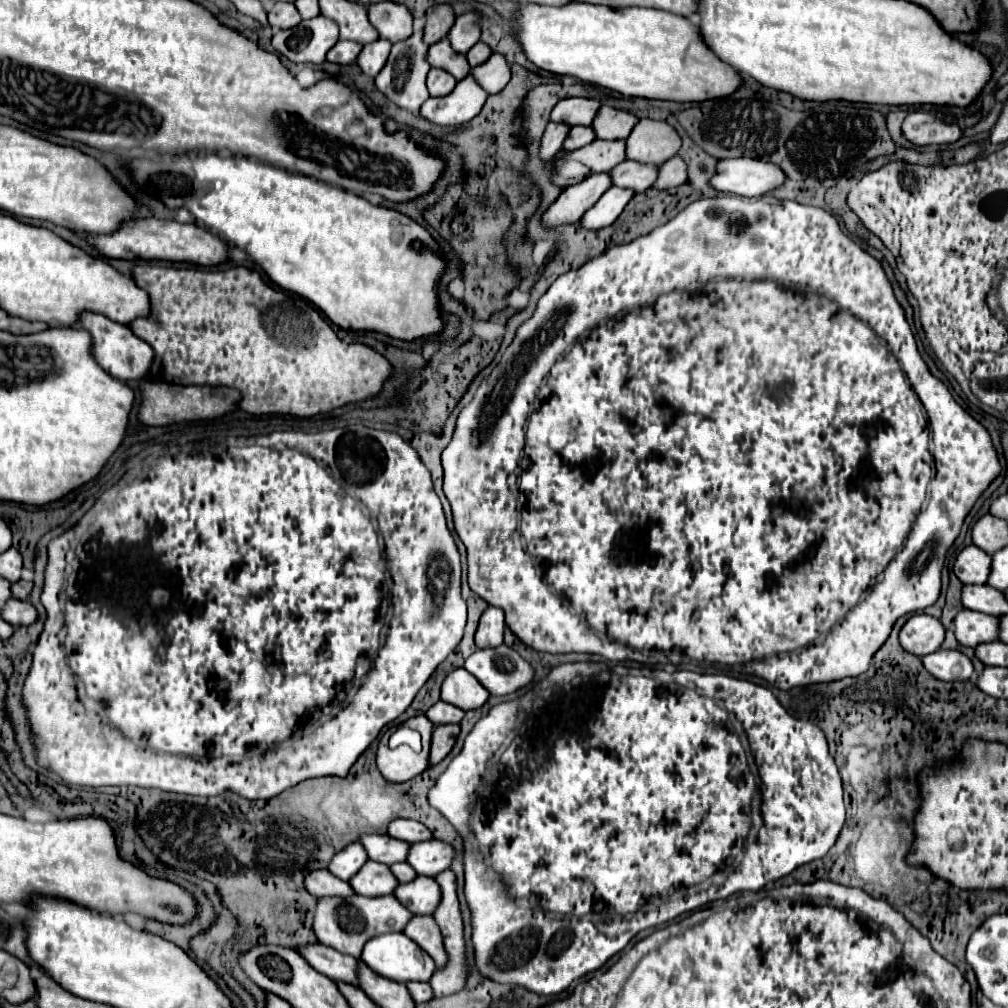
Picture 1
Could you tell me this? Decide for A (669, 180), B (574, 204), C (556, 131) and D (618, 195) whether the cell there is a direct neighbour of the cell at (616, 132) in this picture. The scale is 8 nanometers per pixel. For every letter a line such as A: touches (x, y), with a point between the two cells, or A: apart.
A: apart
B: apart
C: apart
D: apart

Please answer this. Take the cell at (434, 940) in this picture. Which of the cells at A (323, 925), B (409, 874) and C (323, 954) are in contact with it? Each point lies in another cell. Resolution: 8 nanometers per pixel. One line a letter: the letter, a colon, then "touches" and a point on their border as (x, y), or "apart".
A: touches (407, 923)
B: apart
C: apart

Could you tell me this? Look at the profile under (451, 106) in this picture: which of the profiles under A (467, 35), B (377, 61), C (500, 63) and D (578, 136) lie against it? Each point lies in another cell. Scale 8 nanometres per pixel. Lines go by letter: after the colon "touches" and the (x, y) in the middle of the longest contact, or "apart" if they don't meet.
A: apart
B: apart
C: touches (479, 83)
D: apart

